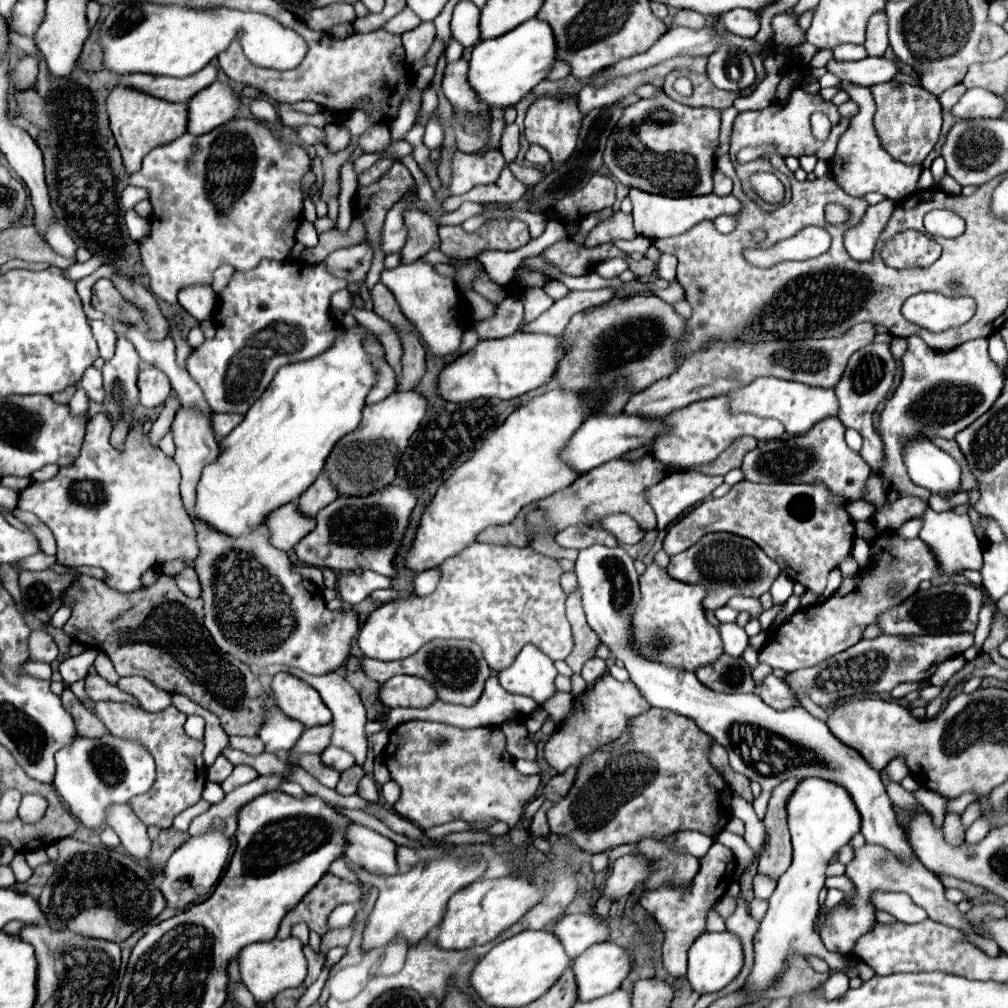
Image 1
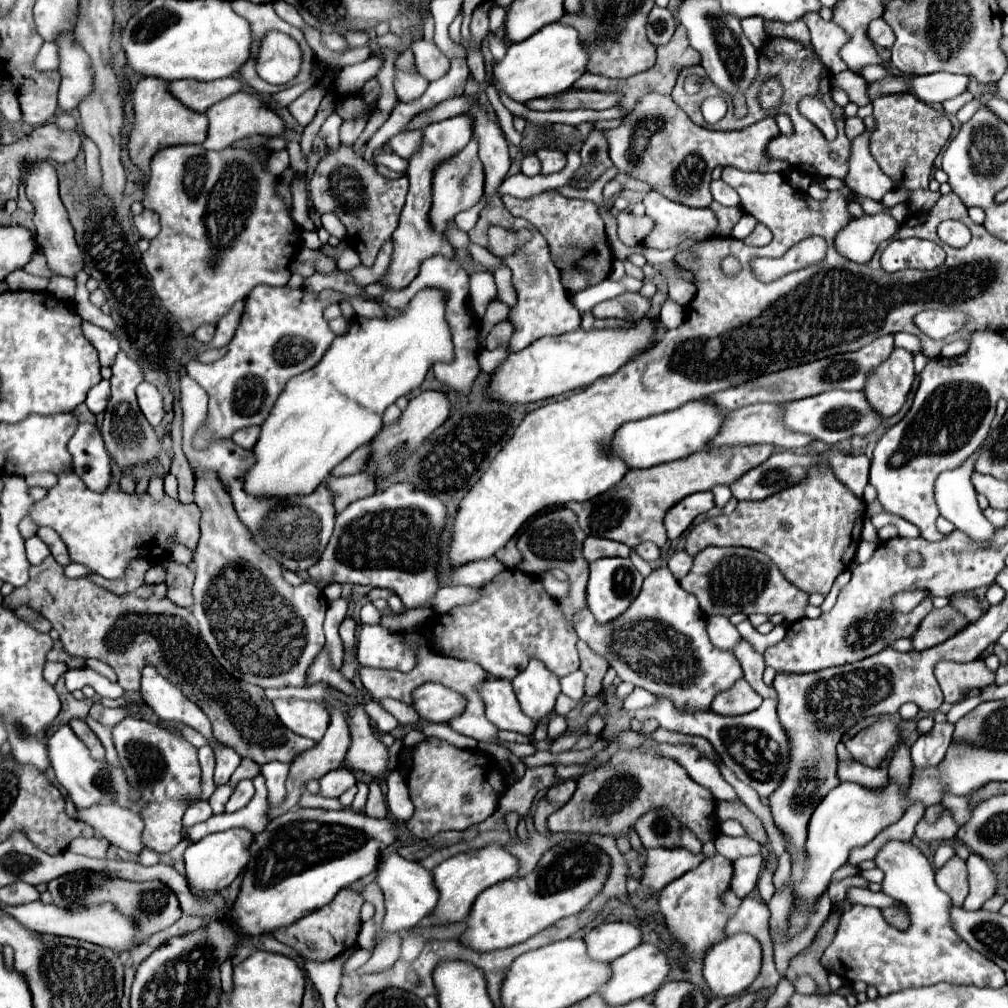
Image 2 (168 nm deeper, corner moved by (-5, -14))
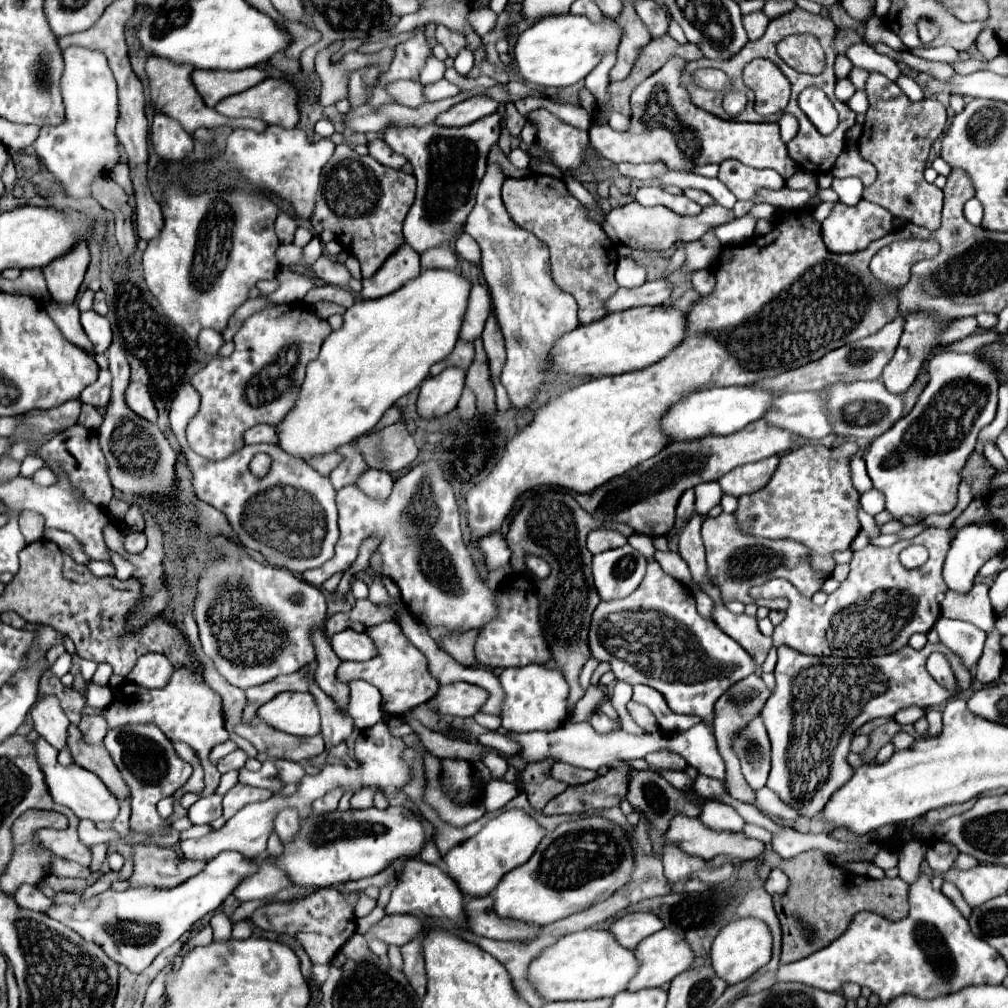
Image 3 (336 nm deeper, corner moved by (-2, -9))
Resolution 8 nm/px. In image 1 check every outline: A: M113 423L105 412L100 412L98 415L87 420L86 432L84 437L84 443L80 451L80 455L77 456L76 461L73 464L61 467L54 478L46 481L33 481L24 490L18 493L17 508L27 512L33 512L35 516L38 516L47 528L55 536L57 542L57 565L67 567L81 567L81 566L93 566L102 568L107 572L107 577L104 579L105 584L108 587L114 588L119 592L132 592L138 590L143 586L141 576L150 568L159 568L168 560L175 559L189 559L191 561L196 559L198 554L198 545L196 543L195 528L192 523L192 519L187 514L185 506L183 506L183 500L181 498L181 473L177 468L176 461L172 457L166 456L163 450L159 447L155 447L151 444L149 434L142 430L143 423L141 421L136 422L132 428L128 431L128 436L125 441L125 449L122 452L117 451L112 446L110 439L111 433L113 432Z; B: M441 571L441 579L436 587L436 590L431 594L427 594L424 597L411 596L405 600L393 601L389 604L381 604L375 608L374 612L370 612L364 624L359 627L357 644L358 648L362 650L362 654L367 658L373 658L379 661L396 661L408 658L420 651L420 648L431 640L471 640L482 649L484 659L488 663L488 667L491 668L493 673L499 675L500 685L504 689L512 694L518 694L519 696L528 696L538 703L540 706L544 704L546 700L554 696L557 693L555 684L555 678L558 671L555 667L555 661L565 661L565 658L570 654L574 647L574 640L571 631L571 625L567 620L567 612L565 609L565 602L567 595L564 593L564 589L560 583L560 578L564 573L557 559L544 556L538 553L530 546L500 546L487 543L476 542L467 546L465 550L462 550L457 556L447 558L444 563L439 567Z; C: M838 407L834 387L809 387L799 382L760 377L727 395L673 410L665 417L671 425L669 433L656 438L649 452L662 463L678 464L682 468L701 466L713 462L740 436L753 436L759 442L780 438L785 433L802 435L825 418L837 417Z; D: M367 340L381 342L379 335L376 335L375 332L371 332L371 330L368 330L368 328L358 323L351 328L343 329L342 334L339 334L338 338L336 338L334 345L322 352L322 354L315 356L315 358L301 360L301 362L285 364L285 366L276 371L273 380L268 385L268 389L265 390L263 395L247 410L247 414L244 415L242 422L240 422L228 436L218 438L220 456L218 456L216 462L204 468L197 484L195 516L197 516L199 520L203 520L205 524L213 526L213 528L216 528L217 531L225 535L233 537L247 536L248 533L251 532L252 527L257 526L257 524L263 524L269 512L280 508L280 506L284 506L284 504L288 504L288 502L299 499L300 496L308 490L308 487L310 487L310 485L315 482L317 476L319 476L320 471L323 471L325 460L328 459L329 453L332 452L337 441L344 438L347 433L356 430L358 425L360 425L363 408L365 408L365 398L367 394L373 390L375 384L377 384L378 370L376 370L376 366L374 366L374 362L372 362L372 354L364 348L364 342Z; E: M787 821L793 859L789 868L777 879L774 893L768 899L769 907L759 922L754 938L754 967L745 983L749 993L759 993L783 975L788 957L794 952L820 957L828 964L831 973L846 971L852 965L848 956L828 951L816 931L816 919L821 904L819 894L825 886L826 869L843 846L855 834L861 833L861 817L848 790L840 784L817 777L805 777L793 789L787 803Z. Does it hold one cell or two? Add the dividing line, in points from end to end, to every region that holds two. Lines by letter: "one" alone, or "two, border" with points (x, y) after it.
A: one
B: two, border (554, 661), (535, 645), (527, 644), (507, 667), (497, 673)
C: two, border (728, 395), (732, 412), (749, 412), (777, 419), (785, 432)
D: one
E: one

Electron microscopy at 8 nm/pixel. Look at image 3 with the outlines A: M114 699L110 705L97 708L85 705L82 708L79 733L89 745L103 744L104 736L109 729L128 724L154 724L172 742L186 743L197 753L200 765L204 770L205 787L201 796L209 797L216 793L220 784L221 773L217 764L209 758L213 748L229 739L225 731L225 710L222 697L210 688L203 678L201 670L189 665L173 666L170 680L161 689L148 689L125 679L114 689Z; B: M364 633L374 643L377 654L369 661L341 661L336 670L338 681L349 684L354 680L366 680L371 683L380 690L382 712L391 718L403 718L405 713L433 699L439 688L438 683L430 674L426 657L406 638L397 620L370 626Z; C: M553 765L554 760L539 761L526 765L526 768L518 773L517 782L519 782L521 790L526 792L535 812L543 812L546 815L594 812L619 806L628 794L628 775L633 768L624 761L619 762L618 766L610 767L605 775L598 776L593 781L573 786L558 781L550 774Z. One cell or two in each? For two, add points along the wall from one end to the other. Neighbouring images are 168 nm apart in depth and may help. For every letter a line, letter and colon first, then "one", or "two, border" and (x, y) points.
A: two, border (83, 716), (99, 715), (105, 721), (108, 729)
B: one
C: two, border (569, 786), (554, 796), (543, 807), (543, 811)

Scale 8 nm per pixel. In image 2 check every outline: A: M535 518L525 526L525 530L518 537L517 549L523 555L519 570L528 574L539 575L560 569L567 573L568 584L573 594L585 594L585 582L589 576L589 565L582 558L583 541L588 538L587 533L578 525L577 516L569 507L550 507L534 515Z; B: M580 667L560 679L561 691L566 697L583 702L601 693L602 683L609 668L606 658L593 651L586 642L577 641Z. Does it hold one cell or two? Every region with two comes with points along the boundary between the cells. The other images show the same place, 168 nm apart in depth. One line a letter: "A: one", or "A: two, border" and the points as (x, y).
A: one
B: two, border (578, 669), (584, 674), (583, 691), (585, 698)

